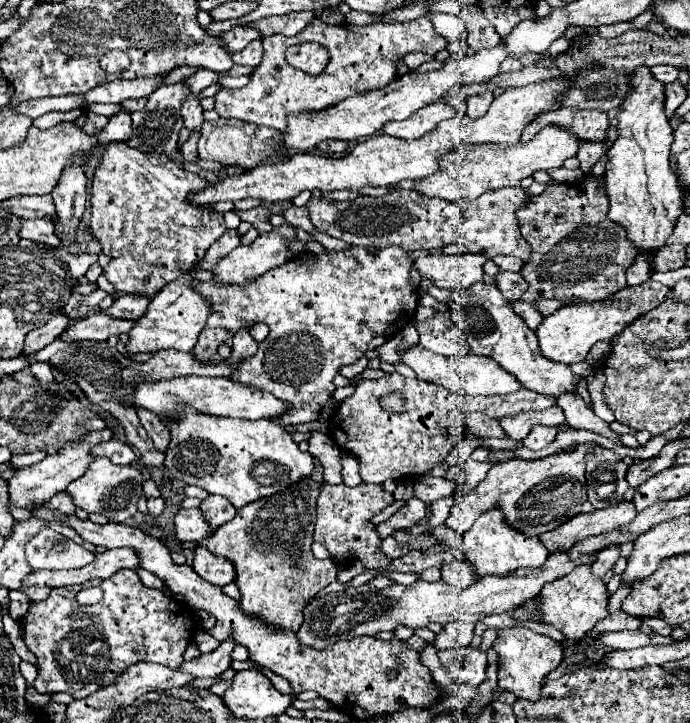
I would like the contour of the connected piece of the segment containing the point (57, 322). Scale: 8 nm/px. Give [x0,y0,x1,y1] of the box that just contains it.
[22,312,68,354]

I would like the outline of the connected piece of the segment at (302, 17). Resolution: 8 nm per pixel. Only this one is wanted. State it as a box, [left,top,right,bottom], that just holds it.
[250,12,316,36]

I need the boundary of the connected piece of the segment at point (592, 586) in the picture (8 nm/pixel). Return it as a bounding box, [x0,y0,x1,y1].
[534,566,608,648]

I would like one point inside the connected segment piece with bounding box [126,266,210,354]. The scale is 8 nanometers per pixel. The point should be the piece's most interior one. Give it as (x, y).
(176, 316)

